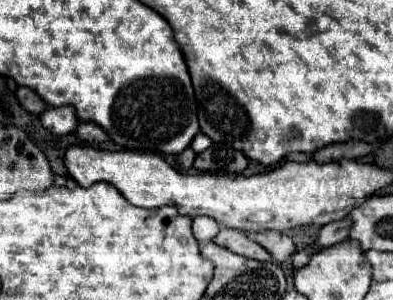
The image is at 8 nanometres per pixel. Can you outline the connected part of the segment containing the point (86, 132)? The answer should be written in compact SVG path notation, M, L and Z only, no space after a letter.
M80 123L76 133L78 133L78 139L84 143L102 143L102 141L110 139L108 133L96 123Z

